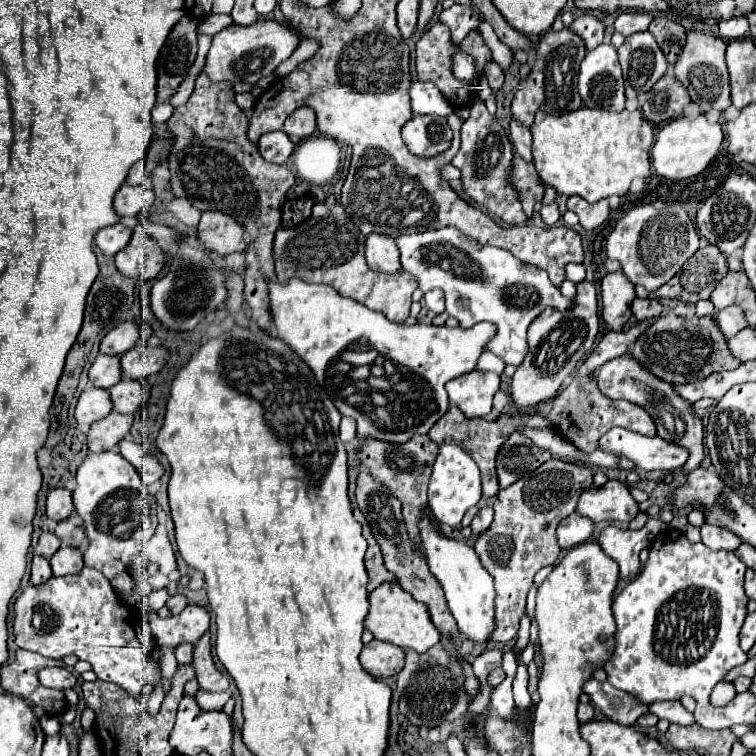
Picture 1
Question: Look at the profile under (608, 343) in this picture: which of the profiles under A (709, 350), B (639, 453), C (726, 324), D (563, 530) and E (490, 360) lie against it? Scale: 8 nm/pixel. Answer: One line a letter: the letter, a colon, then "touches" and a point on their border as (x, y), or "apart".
A: touches (639, 336)
B: apart
C: apart
D: apart
E: apart

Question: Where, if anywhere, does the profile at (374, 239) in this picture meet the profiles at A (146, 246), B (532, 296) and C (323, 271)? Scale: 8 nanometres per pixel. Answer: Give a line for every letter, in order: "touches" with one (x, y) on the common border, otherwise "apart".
A: apart
B: touches (398, 252)
C: touches (370, 267)

